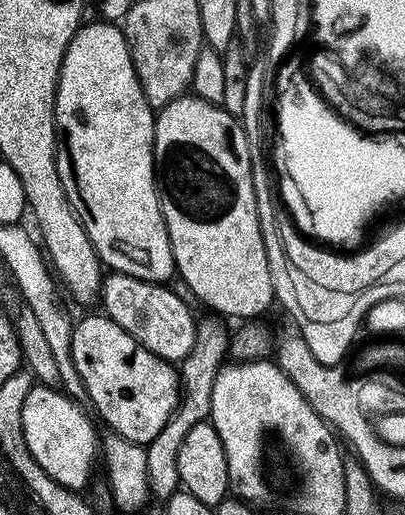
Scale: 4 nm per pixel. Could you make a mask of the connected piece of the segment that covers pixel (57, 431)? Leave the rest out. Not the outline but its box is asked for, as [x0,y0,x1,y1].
[22,384,100,492]

